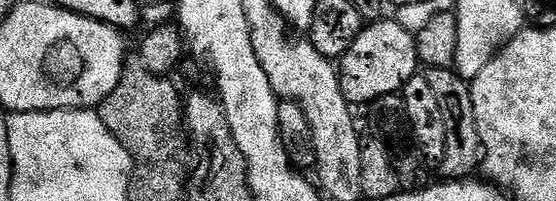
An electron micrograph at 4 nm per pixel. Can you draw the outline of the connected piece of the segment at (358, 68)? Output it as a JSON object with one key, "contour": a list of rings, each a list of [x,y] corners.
{"contour":[[[381,19],[365,24],[358,39],[354,39],[350,51],[346,51],[338,61],[342,95],[353,107],[391,98],[392,93],[399,94],[404,85],[417,76],[416,67],[420,64],[415,33],[406,31],[395,20]]]}

